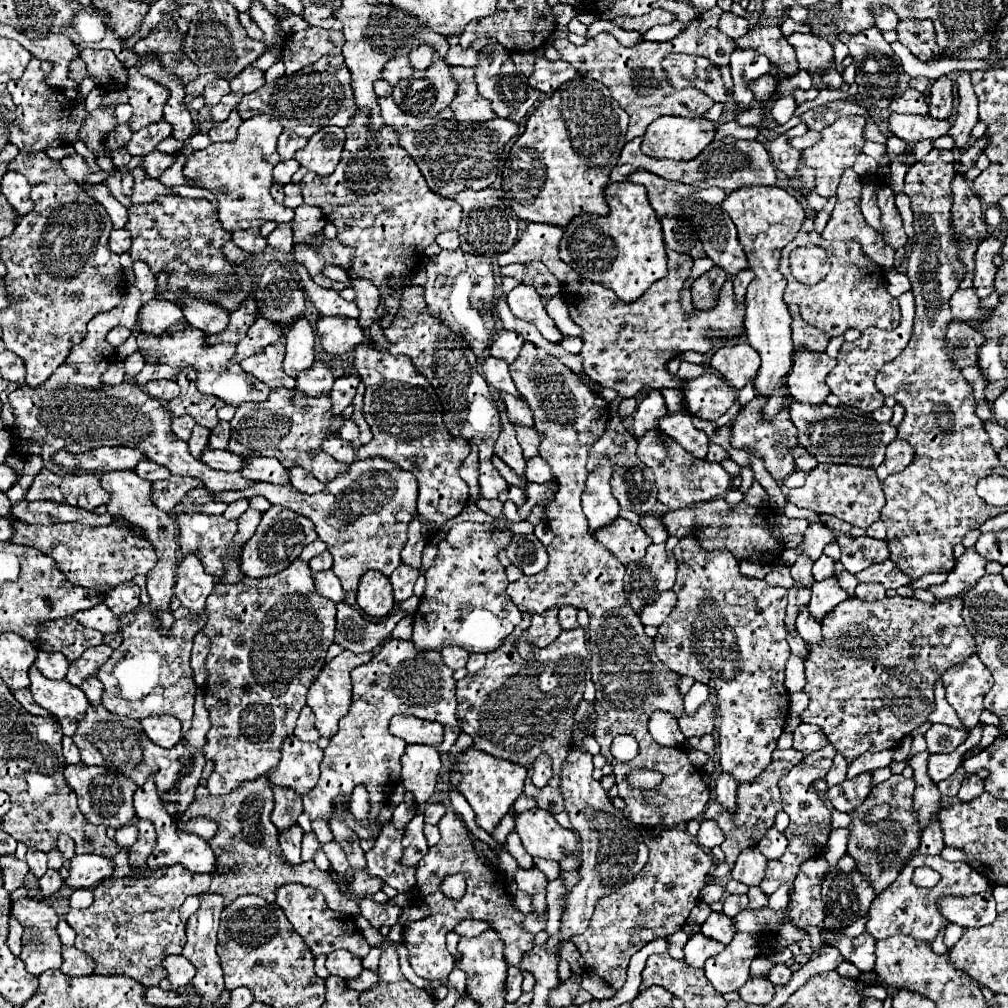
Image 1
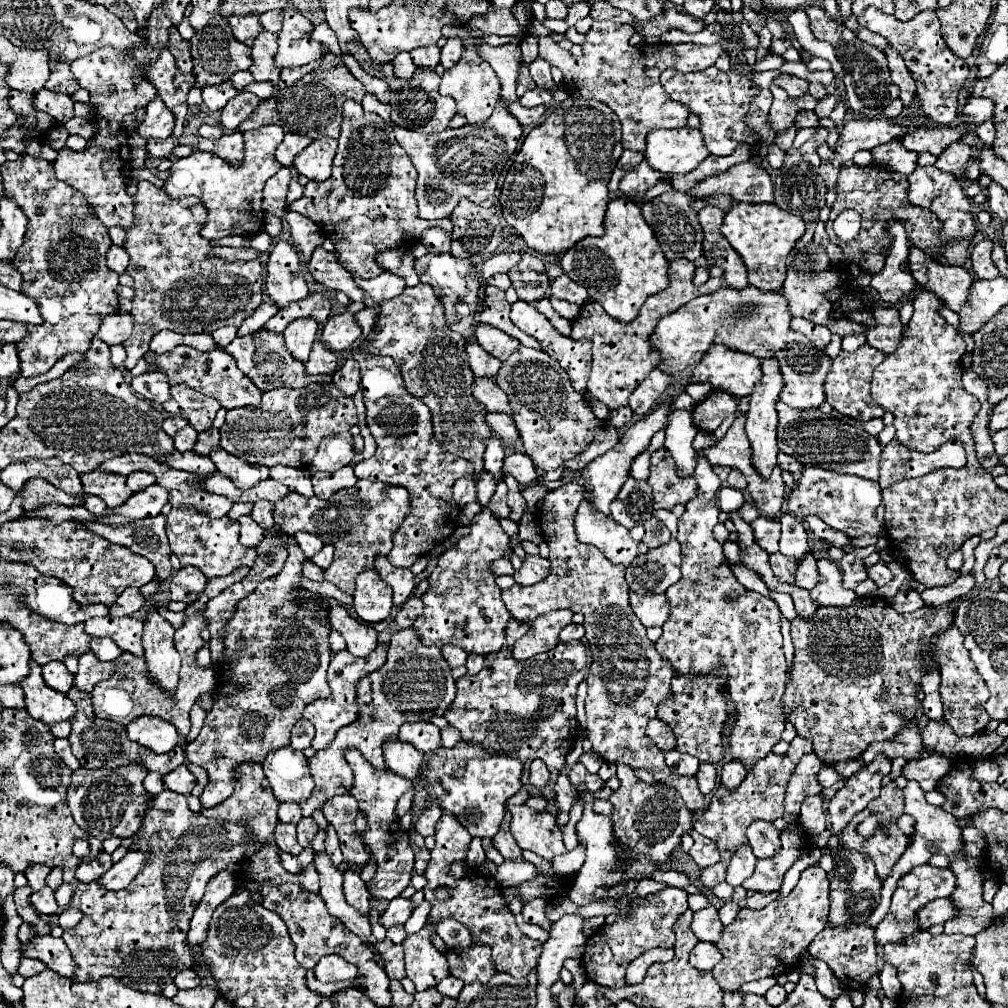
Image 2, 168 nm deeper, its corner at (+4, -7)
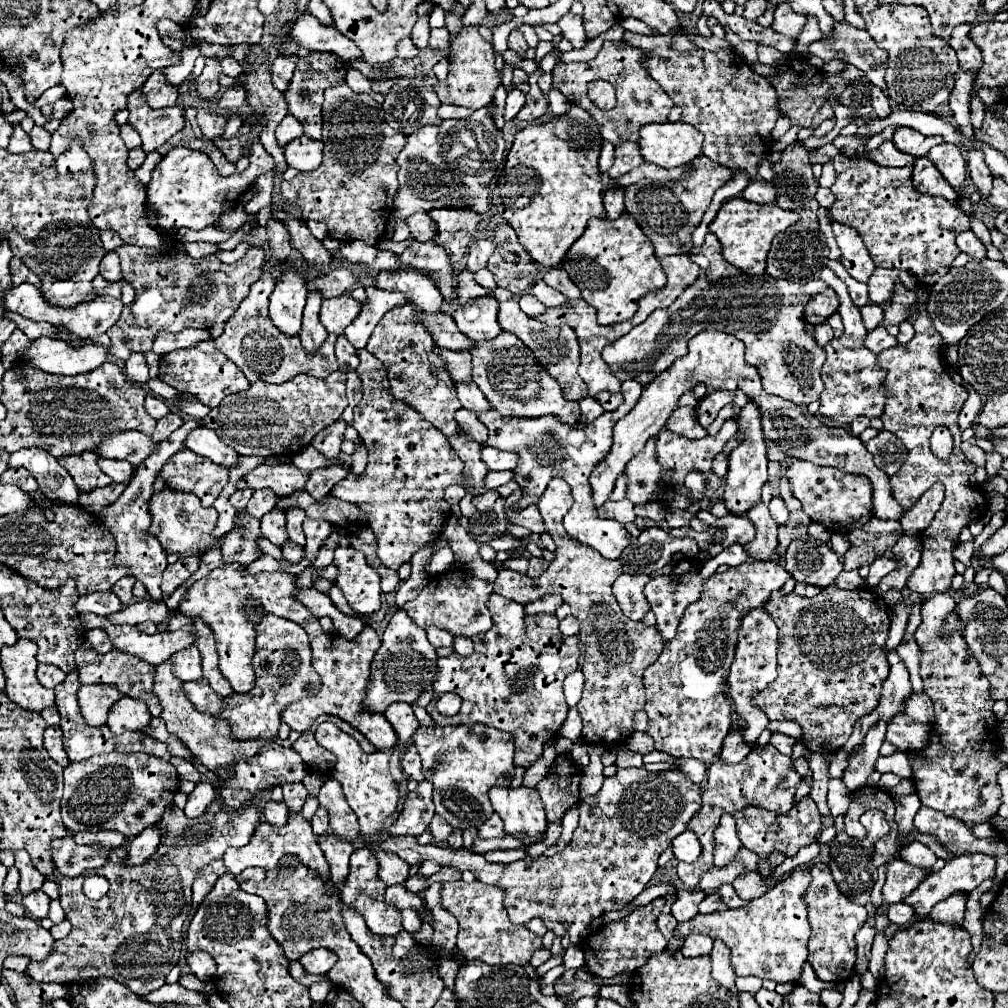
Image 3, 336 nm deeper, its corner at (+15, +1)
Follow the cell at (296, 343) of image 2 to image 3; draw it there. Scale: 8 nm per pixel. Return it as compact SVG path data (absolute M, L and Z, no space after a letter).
M288 269L278 277L270 295L270 319L282 333L300 333L300 317L306 305L306 293L306 277L300 271Z

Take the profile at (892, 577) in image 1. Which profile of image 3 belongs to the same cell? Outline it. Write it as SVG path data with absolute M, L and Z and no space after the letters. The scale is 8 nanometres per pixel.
M842 571L836 577L834 585L840 589L860 589L860 587L864 587L864 579L858 575L858 571Z

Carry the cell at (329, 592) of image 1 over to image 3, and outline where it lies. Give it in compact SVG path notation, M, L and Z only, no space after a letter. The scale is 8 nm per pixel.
M288 539L280 549L282 549L284 559L290 561L290 563L298 563L298 561L304 557L304 549L302 549L300 545L296 545L294 541L290 541L290 539Z

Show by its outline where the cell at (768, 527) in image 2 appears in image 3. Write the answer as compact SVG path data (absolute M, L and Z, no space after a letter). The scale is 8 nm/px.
M726 515L718 519L714 525L710 525L706 531L694 535L700 553L706 553L708 557L716 557L720 551L730 547L732 543L746 545L754 539L756 529L748 517L736 517Z

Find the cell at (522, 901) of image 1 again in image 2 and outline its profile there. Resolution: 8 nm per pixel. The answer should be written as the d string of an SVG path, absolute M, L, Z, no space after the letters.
M535 897L535 899L527 901L527 903L523 905L523 909L521 909L521 915L523 915L523 919L525 919L527 923L541 925L543 929L549 931L551 921L545 919L545 903L547 903L547 901L545 901L543 897Z

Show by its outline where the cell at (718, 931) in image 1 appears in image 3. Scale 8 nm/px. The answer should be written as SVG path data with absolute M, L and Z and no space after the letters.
M680 889L676 895L676 901L672 903L672 915L678 921L688 921L692 917L698 915L698 903L702 901L706 893L704 891L688 891L688 889Z

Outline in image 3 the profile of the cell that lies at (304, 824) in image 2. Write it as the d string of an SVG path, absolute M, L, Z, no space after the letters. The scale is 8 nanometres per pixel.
M284 783L282 789L284 789L284 803L292 813L298 813L308 797L306 787L302 783Z

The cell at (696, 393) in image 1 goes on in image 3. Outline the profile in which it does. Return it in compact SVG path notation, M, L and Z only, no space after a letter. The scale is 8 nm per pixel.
M716 391L716 393L706 395L706 397L700 401L698 409L696 409L700 425L706 429L706 427L716 419L718 411L720 411L724 405L732 403L732 401L734 401L734 391Z

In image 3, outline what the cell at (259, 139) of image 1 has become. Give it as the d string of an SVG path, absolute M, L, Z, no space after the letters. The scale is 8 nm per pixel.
M252 143L250 165L244 173L234 173L230 177L220 177L216 167L204 153L192 151L188 147L170 149L152 173L152 181L146 185L146 219L154 229L204 229L216 223L216 217L238 203L240 195L266 171L274 169L272 155L266 153L262 143Z

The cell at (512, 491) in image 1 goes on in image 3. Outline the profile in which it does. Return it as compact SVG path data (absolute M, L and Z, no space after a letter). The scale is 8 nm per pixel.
M486 491L486 493L476 495L476 497L472 499L472 503L474 503L474 507L476 507L478 511L488 511L488 509L492 509L492 505L494 505L496 499L498 499L498 493L496 493L496 491Z

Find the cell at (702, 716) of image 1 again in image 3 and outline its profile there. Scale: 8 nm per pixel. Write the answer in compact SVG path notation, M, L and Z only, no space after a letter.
M752 561L742 563L738 567L728 567L722 575L712 575L708 583L704 583L700 599L686 607L684 617L680 619L680 627L676 637L664 643L660 657L644 671L644 691L646 691L646 705L644 711L648 713L648 729L646 735L654 739L656 751L664 751L672 757L696 757L704 763L712 763L718 759L722 751L722 739L730 731L732 725L732 703L726 695L726 679L728 669L736 655L736 637L742 617L766 603L774 589L780 589L790 579L784 565L772 561Z

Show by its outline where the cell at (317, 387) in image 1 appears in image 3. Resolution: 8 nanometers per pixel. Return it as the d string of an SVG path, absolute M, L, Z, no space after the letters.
M312 291L308 293L308 301L304 307L304 321L302 321L302 331L300 331L300 339L304 349L308 351L316 351L328 337L326 327L320 323L320 305L322 305L322 295L320 291Z

